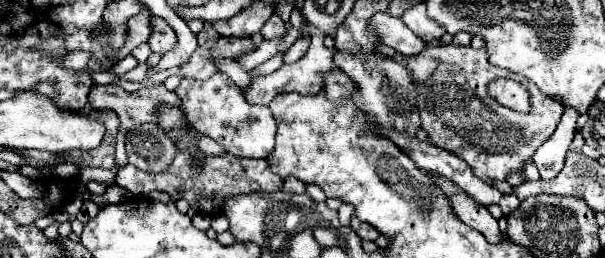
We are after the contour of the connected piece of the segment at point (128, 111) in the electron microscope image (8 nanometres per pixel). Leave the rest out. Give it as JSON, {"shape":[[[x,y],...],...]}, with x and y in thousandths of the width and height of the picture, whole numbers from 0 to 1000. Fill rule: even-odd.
{"shape":[[[269,322],[230,345],[230,360],[210,360],[197,329],[157,329],[154,360],[147,360],[147,399],[154,407],[154,422],[183,422],[197,446],[200,500],[193,531],[200,539],[207,539],[207,516],[220,500],[220,484],[260,477],[266,407],[293,415],[306,446],[299,384],[286,353],[276,353]]]}

